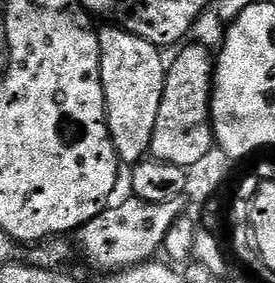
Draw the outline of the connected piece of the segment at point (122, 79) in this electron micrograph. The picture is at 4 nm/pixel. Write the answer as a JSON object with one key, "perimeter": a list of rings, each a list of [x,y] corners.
{"perimeter":[[[105,26],[97,33],[99,38],[99,58],[101,59],[101,81],[105,95],[105,121],[111,134],[111,142],[117,151],[118,161],[122,165],[132,166],[141,163],[149,156],[151,134],[155,134],[155,118],[159,118],[159,102],[163,102],[163,86],[167,60],[164,60],[162,49],[156,44],[147,42],[125,28]]]}

